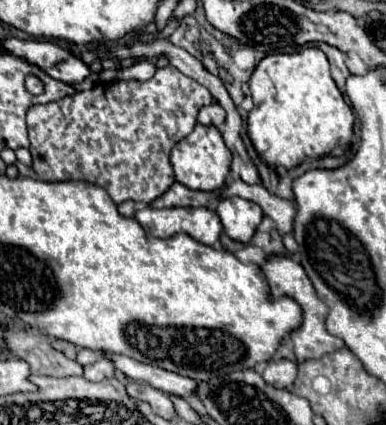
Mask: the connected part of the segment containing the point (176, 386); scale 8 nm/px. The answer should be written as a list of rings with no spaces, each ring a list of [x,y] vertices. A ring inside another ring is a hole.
[[[101,352],[101,354],[103,354],[103,358],[111,360],[115,364],[115,368],[121,370],[123,374],[127,374],[131,380],[147,382],[149,386],[153,386],[165,394],[185,396],[185,394],[193,394],[193,390],[197,386],[195,380],[179,376],[169,370],[163,370],[159,366],[143,364],[143,362],[137,362],[135,358],[123,356],[123,354],[111,354],[111,352]]]

